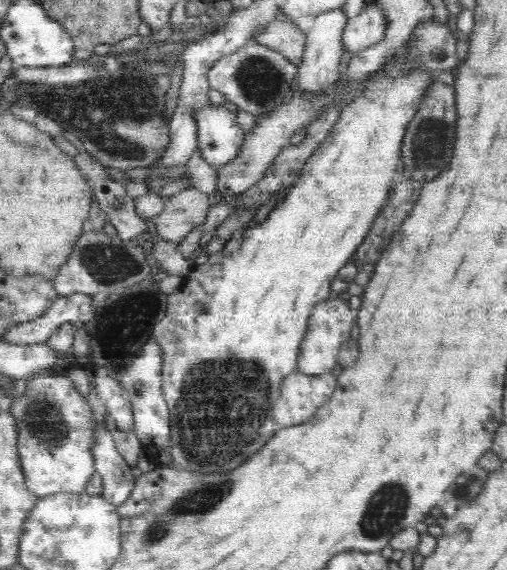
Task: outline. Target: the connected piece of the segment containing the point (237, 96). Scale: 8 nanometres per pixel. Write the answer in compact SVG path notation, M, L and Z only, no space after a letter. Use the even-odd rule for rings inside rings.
M253 41L241 47L239 51L222 58L207 71L205 76L207 76L209 87L223 93L226 101L235 103L239 110L257 116L265 115L283 103L292 93L290 86L296 73L298 73L298 67L283 55Z

